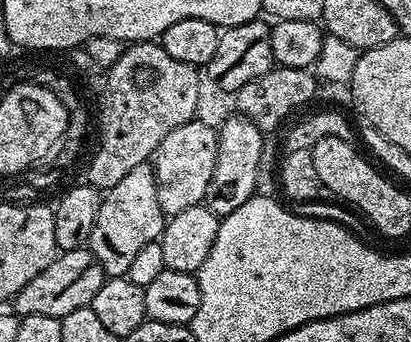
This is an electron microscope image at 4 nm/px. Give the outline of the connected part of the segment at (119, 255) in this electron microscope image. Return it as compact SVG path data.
M148 163L139 165L134 167L134 171L130 171L130 175L114 183L114 187L103 194L98 207L98 219L94 219L92 234L86 242L87 248L109 270L119 270L116 268L119 265L121 268L130 259L134 259L134 255L138 255L138 251L142 251L146 243L160 240L165 220L166 215L158 203L153 166Z

